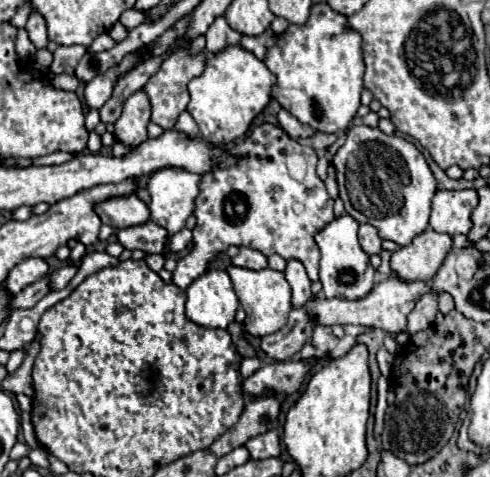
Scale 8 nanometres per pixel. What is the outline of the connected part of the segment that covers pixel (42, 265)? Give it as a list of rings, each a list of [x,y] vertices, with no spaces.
[[[27,258],[27,260],[15,264],[15,268],[11,268],[11,272],[5,280],[5,288],[7,288],[7,292],[17,294],[25,286],[47,276],[47,272],[49,272],[49,266],[43,258]]]

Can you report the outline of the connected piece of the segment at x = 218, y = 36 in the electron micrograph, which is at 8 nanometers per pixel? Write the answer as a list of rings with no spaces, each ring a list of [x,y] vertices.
[[[217,18],[205,34],[207,38],[207,52],[219,52],[219,48],[227,48],[227,44],[239,44],[241,34],[235,32],[225,18]]]

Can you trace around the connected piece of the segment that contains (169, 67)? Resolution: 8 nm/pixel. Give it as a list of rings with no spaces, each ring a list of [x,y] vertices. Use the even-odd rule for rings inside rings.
[[[189,46],[173,48],[171,54],[167,56],[167,60],[163,60],[159,72],[155,72],[155,76],[151,76],[151,80],[143,86],[143,92],[151,100],[151,110],[153,110],[151,122],[153,124],[159,124],[165,130],[175,126],[179,112],[185,112],[185,108],[189,104],[189,92],[187,92],[189,80],[203,74],[203,60],[207,60],[207,54],[203,54],[203,52],[201,54],[189,54]]]

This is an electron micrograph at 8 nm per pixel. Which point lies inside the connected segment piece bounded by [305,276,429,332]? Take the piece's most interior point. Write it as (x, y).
(387, 305)

